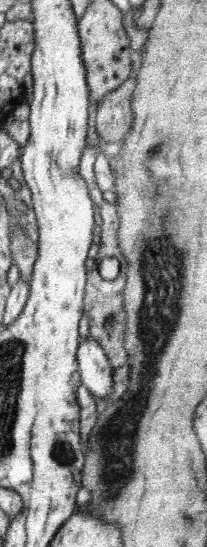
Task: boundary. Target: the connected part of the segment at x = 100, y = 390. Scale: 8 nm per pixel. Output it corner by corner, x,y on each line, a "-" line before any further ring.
80,338
76,350
81,384
88,388
93,397
106,401
112,394
113,366
102,346
94,338

